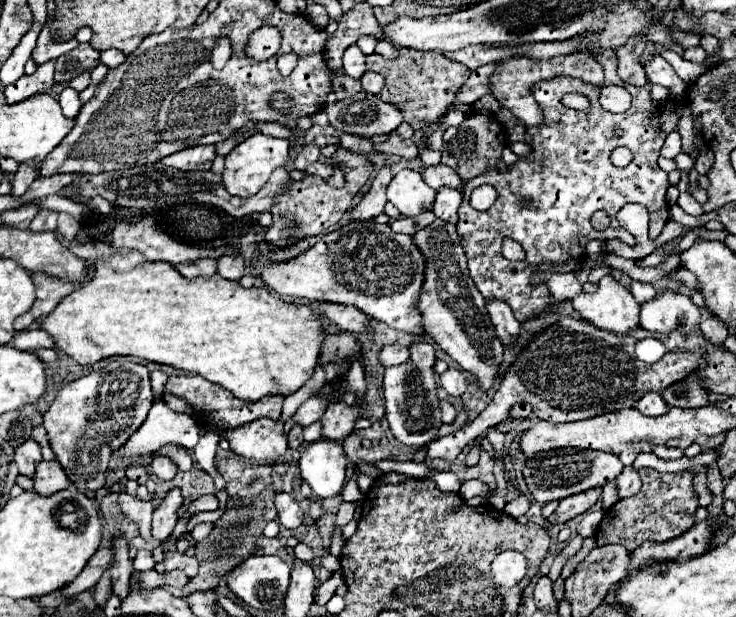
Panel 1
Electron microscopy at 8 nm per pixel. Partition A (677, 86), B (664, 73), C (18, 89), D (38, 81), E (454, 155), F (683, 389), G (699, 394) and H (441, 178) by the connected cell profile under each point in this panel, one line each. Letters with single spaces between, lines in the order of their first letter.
A B
C D
E
F G
H

